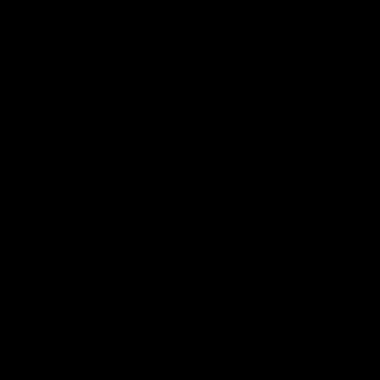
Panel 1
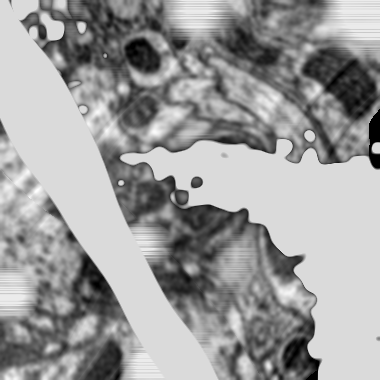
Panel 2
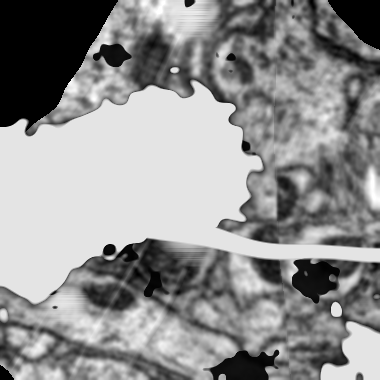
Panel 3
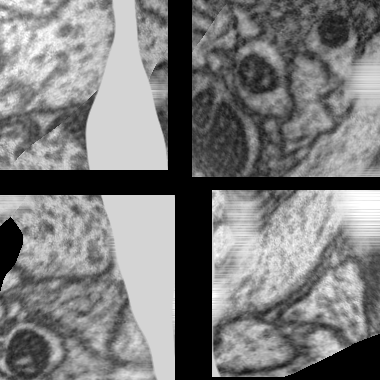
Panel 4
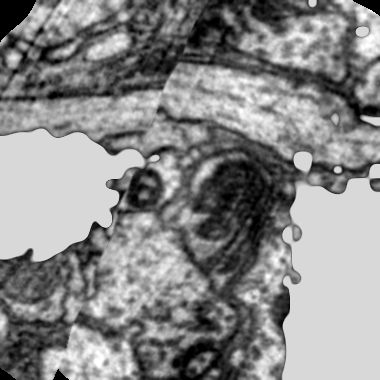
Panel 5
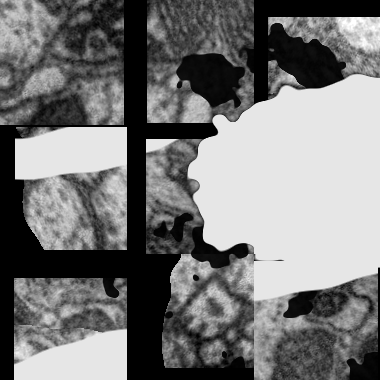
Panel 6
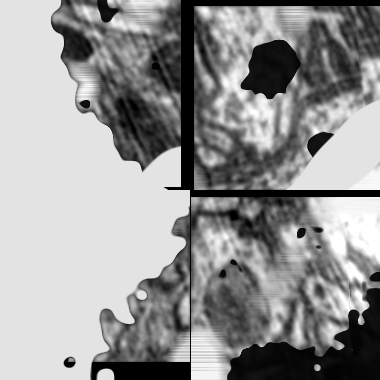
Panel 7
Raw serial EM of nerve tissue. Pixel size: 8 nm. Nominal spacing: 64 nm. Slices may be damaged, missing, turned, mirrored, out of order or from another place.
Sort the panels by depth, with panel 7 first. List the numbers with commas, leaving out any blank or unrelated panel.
7, 4, 5, 3, 2, 6

